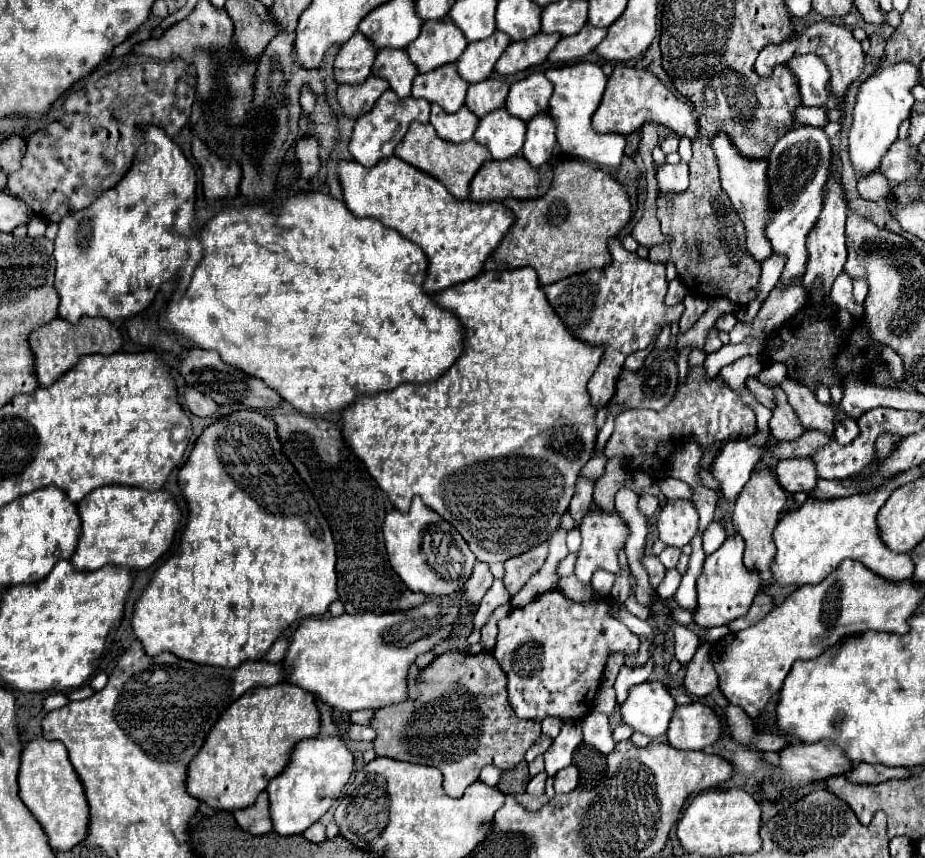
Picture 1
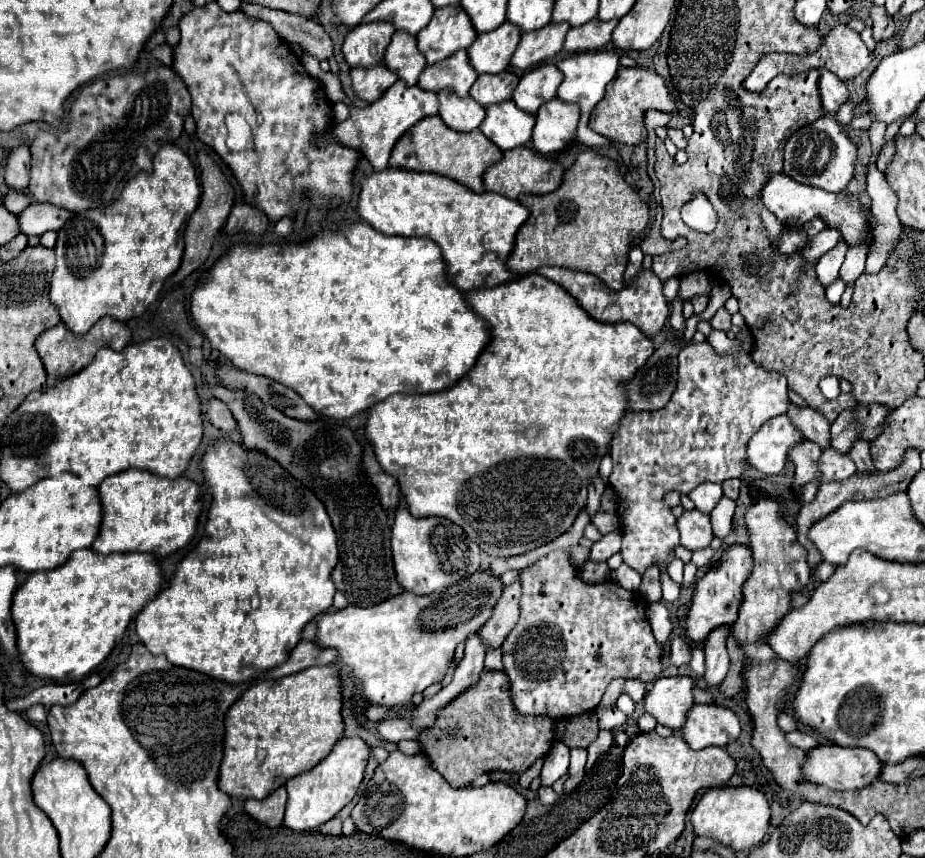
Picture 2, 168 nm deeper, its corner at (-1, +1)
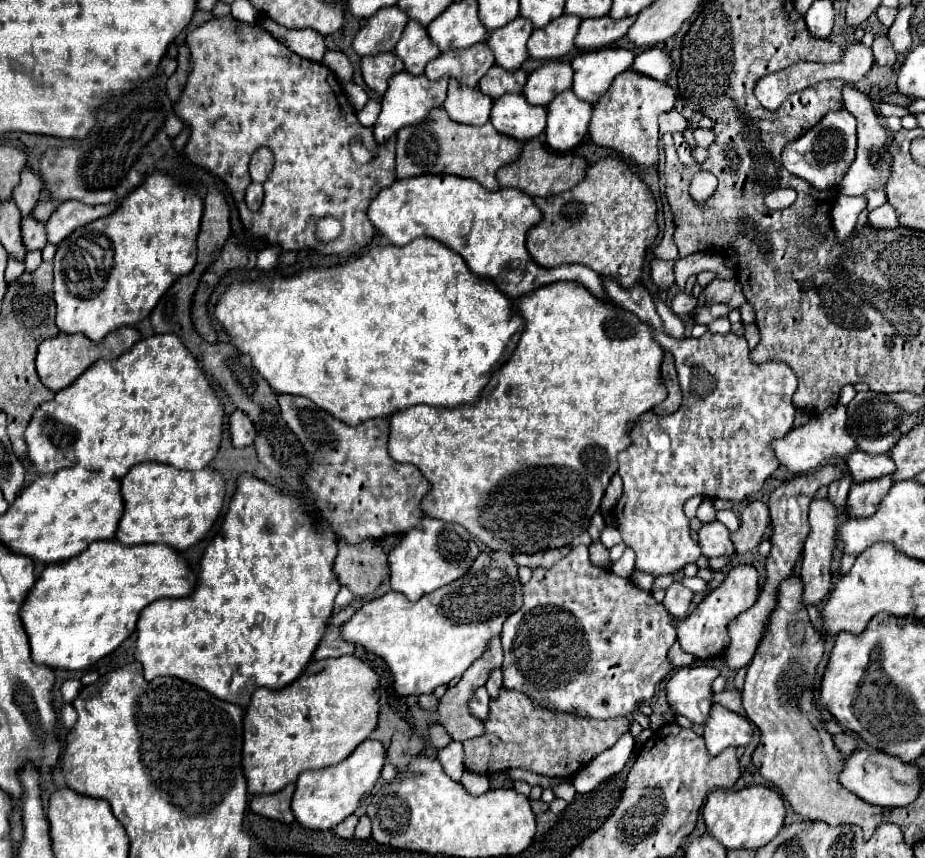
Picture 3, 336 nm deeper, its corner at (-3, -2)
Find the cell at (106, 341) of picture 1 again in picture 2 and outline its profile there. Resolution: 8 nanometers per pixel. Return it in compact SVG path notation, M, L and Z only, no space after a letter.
M108 316L100 318L100 320L98 320L86 334L82 334L82 336L72 334L72 332L68 330L68 326L66 326L64 322L60 322L60 324L56 324L54 328L44 330L44 332L36 338L36 350L38 350L40 358L42 358L44 368L46 368L46 374L48 374L48 386L54 386L56 382L60 382L60 380L72 376L72 374L80 372L84 366L88 366L88 362L94 358L94 354L96 354L102 346L108 346L108 348L120 352L120 350L124 350L128 344L130 344L130 330L128 330L122 322L118 322L118 320L114 320L114 318L108 318Z

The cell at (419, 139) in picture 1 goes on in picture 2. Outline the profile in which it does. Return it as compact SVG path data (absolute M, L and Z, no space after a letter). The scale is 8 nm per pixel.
M438 116L422 118L418 124L414 124L394 146L390 156L390 166L406 168L406 170L418 170L418 172L434 172L446 178L452 178L472 192L484 192L482 174L488 166L498 162L502 158L502 150L494 146L480 130L474 130L470 134L456 134L450 130Z

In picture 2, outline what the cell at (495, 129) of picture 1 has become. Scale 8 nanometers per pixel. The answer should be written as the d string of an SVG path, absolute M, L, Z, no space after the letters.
M500 102L486 110L486 118L480 124L480 132L492 140L502 152L514 146L524 146L530 142L534 128L534 116L518 110L514 102Z

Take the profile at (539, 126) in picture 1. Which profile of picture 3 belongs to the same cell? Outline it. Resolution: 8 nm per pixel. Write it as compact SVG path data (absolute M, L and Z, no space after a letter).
M572 89L558 93L548 109L546 143L558 153L572 151L588 133L592 105L574 95Z

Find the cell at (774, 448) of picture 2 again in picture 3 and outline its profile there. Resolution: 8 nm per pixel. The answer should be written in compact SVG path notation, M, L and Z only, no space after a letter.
M836 405L832 409L826 409L820 415L812 417L806 425L792 429L784 439L778 439L772 443L780 465L788 467L792 473L806 473L810 469L830 463L832 457L848 457L852 451L856 451L856 441L850 435L846 421L848 421L846 407Z

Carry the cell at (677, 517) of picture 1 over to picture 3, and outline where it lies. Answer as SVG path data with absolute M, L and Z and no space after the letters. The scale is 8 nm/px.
M712 521L702 525L700 533L700 549L704 557L732 557L736 553L732 541L730 541L730 531L720 525L720 521Z

